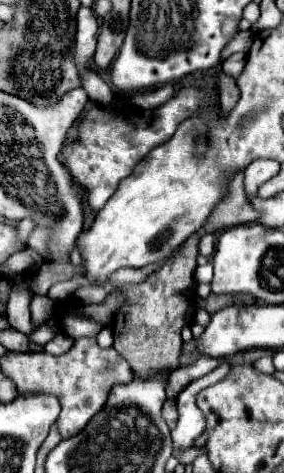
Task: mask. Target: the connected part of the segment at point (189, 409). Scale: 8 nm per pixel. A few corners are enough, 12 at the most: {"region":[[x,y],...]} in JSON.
{"region":[[229,363],[189,383],[177,395],[179,421],[171,431],[175,449],[193,447],[205,419],[195,405],[199,389],[229,373]]}

